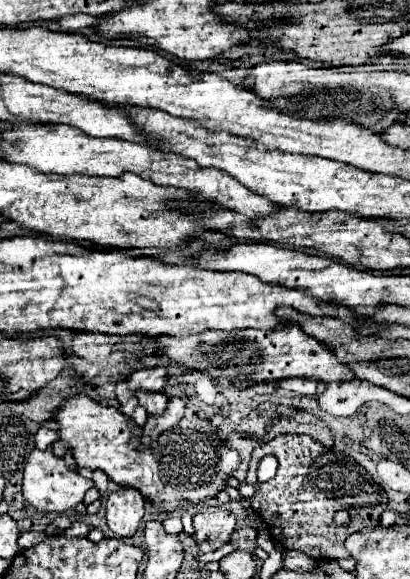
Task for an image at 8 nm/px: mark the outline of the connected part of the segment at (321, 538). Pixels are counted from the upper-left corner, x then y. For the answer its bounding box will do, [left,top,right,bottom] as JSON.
[246,434,388,560]

